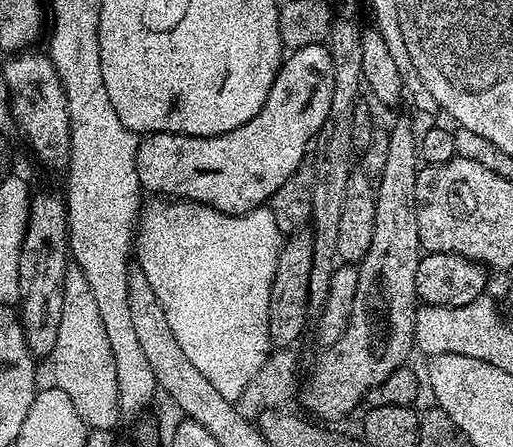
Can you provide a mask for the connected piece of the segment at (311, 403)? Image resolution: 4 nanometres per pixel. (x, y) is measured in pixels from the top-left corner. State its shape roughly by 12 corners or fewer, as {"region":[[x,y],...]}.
{"region":[[388,127],[349,327],[299,394],[341,418],[410,361],[419,138]]}

